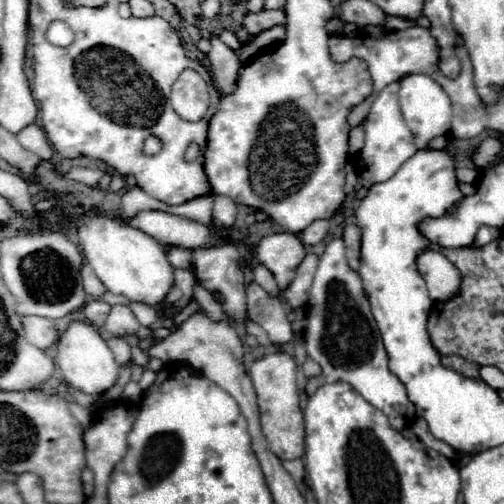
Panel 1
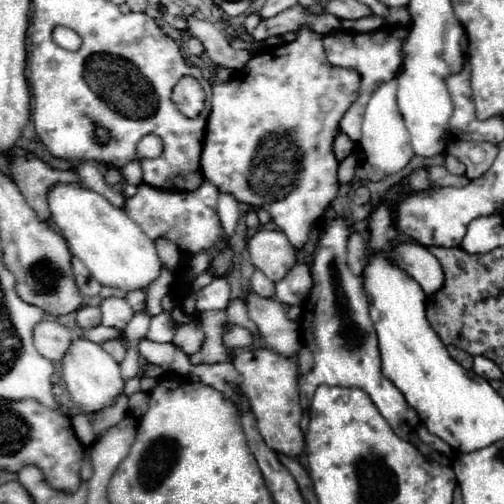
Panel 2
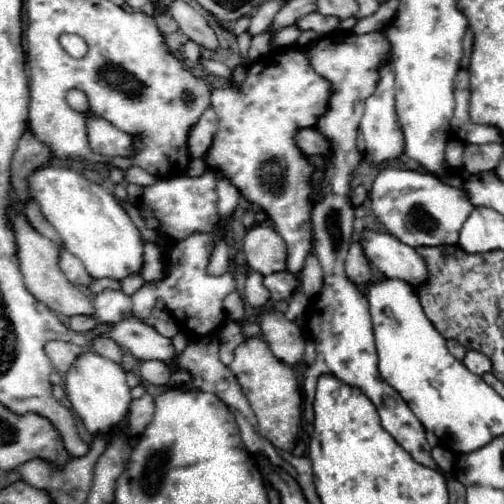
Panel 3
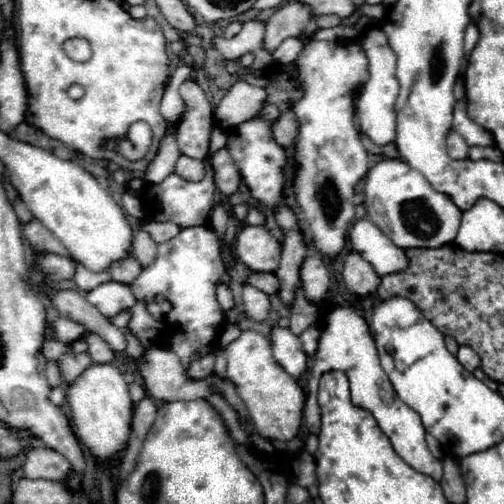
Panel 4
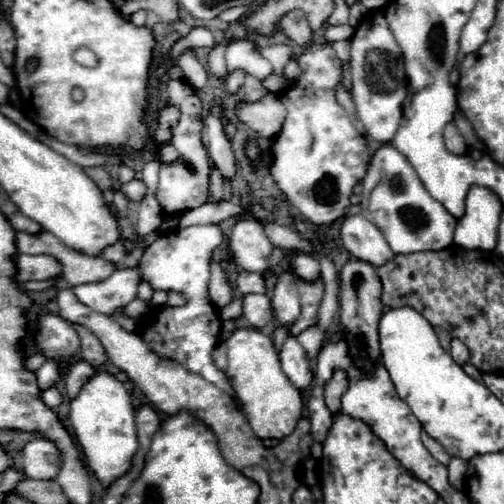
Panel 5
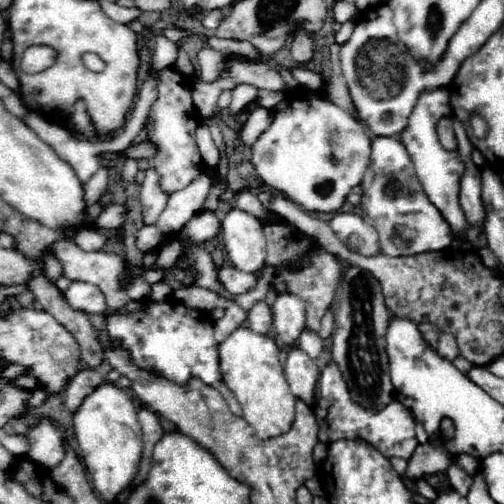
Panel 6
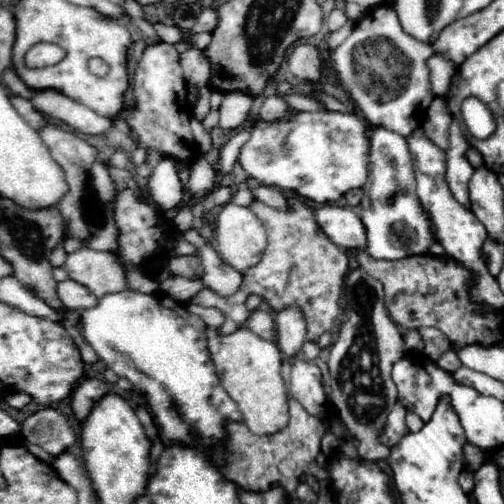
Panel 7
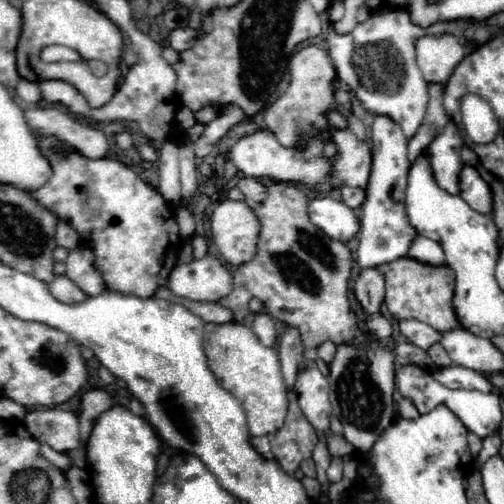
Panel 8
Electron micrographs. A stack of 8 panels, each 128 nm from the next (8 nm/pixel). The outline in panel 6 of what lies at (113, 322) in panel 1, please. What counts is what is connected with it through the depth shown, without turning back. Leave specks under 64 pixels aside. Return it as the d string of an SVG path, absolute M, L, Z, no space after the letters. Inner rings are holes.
M178 238L168 240L168 242L160 248L160 254L158 254L158 260L156 260L156 268L170 270L170 268L180 260L182 250L184 250L184 246L180 244L180 240L178 240ZM72 282L68 286L68 290L64 292L64 298L76 310L82 310L82 312L88 312L88 314L104 314L106 312L104 294L92 284Z

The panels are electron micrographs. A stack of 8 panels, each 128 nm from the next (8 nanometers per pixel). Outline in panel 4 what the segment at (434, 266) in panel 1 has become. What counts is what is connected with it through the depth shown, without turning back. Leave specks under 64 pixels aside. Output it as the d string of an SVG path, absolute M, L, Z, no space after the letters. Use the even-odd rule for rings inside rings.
M360 218L350 226L348 240L352 250L368 260L380 276L400 272L408 266L404 250L396 248L392 240L388 240L388 236L384 236L384 232L380 232L380 228L366 218Z

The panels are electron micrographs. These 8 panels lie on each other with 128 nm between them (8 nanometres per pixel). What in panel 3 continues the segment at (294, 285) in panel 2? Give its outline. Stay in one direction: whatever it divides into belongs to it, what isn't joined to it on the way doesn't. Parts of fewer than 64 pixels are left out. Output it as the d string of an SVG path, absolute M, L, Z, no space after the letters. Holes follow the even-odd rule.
M274 272L264 276L264 286L270 290L272 300L286 300L296 290L296 278L288 272Z

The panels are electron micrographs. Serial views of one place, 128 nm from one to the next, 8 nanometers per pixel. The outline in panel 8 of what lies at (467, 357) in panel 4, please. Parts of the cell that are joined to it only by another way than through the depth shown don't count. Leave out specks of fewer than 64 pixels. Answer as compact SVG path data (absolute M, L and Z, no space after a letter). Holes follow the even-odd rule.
M400 320L398 326L400 326L400 332L408 338L408 342L416 344L422 350L426 350L428 346L440 340L440 332L436 332L432 326L420 320Z

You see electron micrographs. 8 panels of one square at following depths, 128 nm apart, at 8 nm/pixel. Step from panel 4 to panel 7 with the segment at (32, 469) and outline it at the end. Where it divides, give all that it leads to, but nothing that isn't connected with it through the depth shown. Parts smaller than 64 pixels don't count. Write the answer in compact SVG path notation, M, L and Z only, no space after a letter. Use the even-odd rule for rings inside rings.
M44 408L34 412L22 422L22 438L30 444L42 446L48 454L58 456L76 442L68 416L56 408Z

